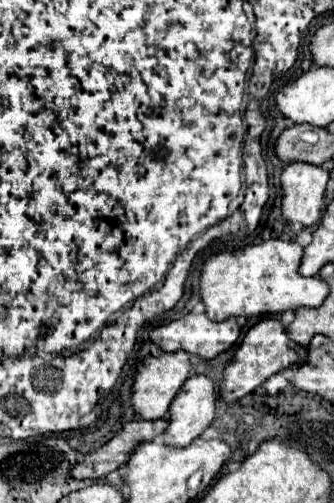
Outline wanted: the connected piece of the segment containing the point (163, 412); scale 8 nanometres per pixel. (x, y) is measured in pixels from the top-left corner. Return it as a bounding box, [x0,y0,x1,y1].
[133,350,193,420]

